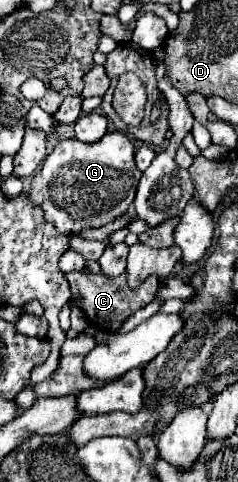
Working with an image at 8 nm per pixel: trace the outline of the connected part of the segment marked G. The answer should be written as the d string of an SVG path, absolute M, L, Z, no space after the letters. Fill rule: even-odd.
M121 131L107 133L97 143L61 141L35 173L25 193L33 207L43 209L45 221L51 221L59 233L71 235L83 229L103 227L123 217L135 199L141 171L133 163L133 153L133 143Z

